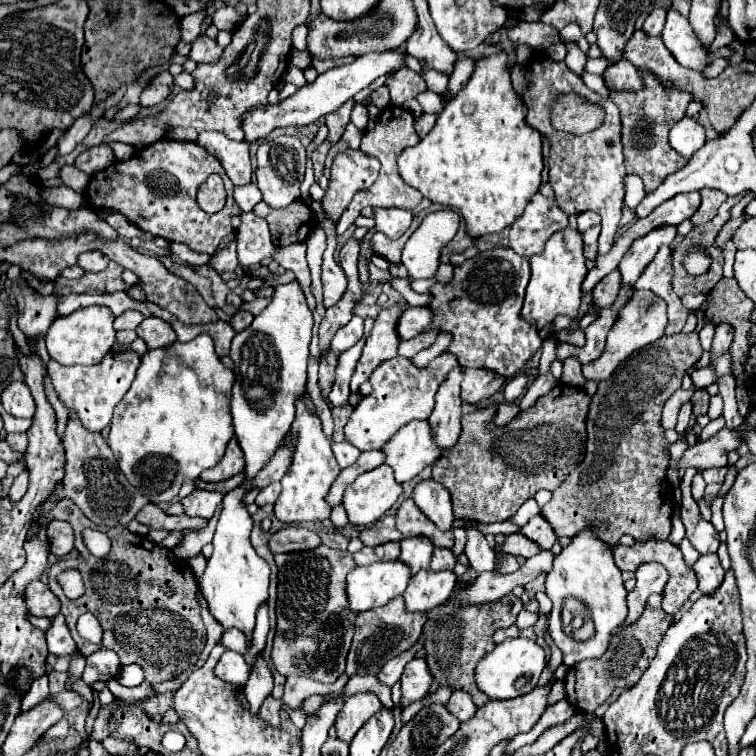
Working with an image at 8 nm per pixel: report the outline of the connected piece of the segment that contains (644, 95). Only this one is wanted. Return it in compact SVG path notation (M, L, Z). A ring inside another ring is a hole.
M639 69L643 89L641 91L611 91L609 97L621 111L621 143L623 143L623 157L627 173L635 173L645 183L645 193L657 189L667 175L685 167L685 157L671 149L667 137L671 127L685 117L687 105L693 101L689 91L683 91L673 85L663 85L655 75L645 69Z

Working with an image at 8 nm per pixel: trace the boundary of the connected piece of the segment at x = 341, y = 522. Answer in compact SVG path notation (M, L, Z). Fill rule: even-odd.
M337 505L337 507L333 507L331 509L331 523L337 527L337 529L341 529L341 527L345 527L347 525L347 513L345 513L345 509L343 509L343 505Z

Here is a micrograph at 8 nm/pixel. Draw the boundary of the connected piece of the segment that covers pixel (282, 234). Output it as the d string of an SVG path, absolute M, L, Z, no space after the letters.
M299 199L285 209L271 209L261 201L255 207L255 213L267 219L275 247L305 241L309 231L315 227L315 213Z

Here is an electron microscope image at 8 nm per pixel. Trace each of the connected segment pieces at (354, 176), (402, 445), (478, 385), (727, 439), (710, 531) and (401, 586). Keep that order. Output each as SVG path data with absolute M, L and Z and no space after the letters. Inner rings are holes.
M347 149L337 155L331 167L329 187L321 199L321 213L317 215L317 219L321 221L323 217L327 217L337 223L353 195L361 191L361 187L371 187L377 179L377 173L377 159L361 153L359 149Z
M427 421L407 423L383 445L381 451L385 453L385 465L393 469L397 483L411 481L445 453L433 443Z
M465 369L463 381L461 381L461 401L477 405L483 399L489 399L505 385L505 379L501 375L493 375L489 371L477 371L477 369Z
M727 427L719 431L715 437L703 443L695 443L693 447L687 447L679 463L667 469L689 469L695 467L697 471L703 471L710 467L725 467L727 465L727 453L735 451L741 445L741 439L735 431L729 431Z
M689 469L685 471L685 477L681 481L681 491L683 491L683 503L681 503L681 519L687 529L687 537L693 543L693 547L699 553L717 553L719 547L719 533L713 529L709 521L705 521L699 513L697 501L691 497L691 479L695 471Z
M401 561L373 563L369 567L355 567L347 575L347 601L353 613L377 609L393 597L403 595L411 575Z

